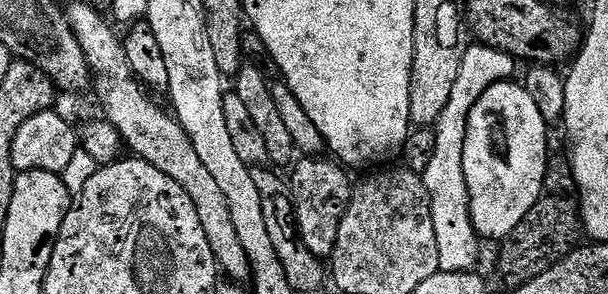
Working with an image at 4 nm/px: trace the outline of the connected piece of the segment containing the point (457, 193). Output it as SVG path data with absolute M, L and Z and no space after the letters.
M481 44L467 45L464 52L464 60L460 64L460 76L456 76L456 84L452 87L452 98L448 100L448 108L444 108L444 112L440 112L440 120L433 127L436 148L432 160L429 161L428 170L422 175L422 182L428 188L428 196L430 197L432 224L436 228L438 269L441 272L460 272L465 274L477 267L474 265L478 262L480 239L472 224L468 184L464 180L464 140L468 132L468 116L472 112L476 100L480 100L480 96L484 96L484 92L488 92L488 88L492 84L505 82L515 77L514 66L516 66L516 59L510 54L500 52L491 46L483 46Z

